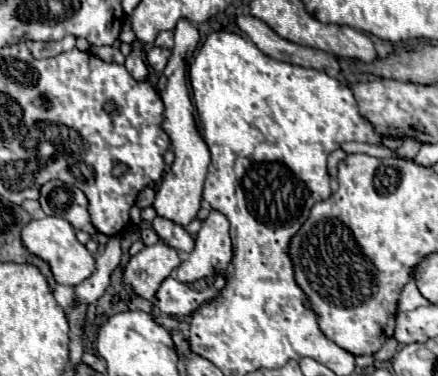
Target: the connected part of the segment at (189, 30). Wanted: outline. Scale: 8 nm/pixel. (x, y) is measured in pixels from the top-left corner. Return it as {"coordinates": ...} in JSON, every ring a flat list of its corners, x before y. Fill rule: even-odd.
{"coordinates":[[181,18,173,32,175,32,175,46,171,50,173,54,167,62,167,68,163,70,163,76,159,78,157,90,165,104,163,128,173,142,175,162,173,162,173,174,167,174,163,178,163,182,159,184,153,208,157,210,159,216,163,216,179,226,187,226,197,216,197,212,201,208,201,192,203,192,203,182,207,176,207,166,211,162,211,154,209,154,205,142,197,134,195,120,193,120,193,106,191,106,189,92,185,86,185,64,193,56,197,44,199,44,199,32,197,32,195,24,189,22,187,18]]}

